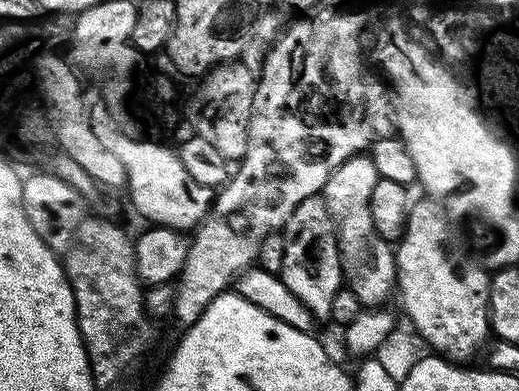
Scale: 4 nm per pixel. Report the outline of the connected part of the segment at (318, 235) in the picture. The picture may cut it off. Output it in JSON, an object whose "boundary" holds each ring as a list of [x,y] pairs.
{"boundary":[[[309,204],[295,215],[292,235],[287,235],[284,275],[286,284],[296,301],[296,309],[306,314],[316,326],[329,325],[328,309],[334,292],[342,289],[344,265],[340,259],[340,243],[334,237],[330,215],[323,205]]]}

